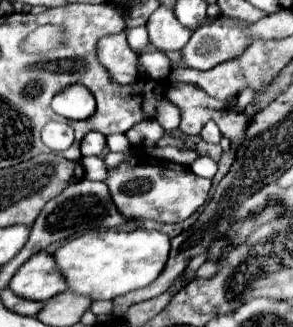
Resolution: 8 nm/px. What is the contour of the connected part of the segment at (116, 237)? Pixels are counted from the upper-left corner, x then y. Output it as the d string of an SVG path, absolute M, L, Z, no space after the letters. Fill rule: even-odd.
M94 228L70 238L64 246L52 252L52 258L72 294L86 294L92 300L112 300L154 282L168 260L168 252L170 238L156 230L138 228L132 232L119 232Z

